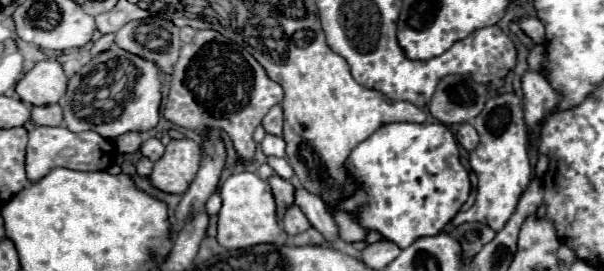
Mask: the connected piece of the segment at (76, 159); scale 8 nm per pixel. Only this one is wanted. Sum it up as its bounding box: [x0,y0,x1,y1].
[25,127,117,181]

